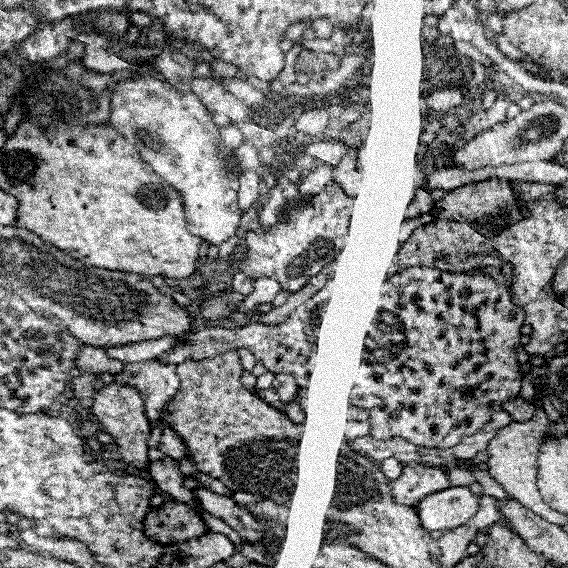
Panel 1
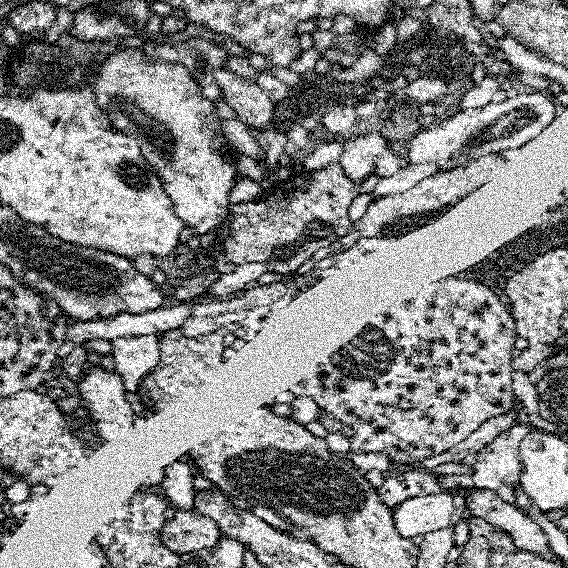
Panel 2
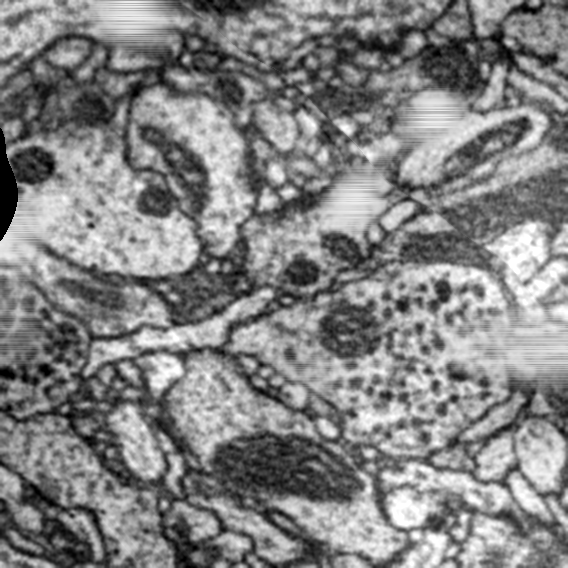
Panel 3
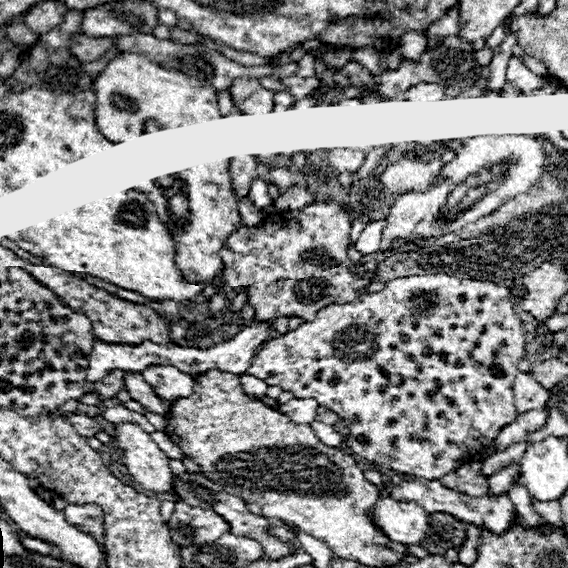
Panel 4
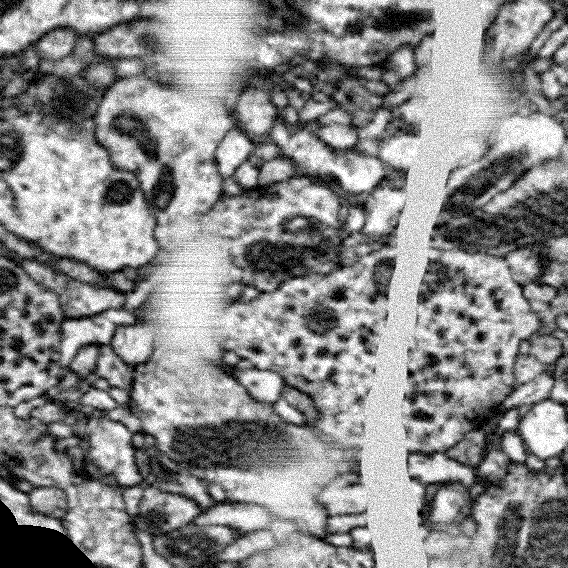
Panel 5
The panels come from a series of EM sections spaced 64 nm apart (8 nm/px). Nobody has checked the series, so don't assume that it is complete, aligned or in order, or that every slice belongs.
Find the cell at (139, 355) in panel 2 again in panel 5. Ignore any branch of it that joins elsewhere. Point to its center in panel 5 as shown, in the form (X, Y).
(134, 346)

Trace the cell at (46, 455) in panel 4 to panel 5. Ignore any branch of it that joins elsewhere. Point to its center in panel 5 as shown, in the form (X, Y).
(102, 536)

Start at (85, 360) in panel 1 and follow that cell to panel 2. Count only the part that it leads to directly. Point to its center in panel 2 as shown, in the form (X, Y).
(100, 347)

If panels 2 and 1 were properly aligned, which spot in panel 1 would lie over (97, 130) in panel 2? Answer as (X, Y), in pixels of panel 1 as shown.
(114, 158)

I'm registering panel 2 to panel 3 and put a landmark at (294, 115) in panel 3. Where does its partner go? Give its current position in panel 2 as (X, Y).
(266, 85)

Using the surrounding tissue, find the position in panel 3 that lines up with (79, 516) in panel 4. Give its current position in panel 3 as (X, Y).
(76, 516)

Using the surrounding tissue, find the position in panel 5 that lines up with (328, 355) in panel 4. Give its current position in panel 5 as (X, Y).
(291, 331)

